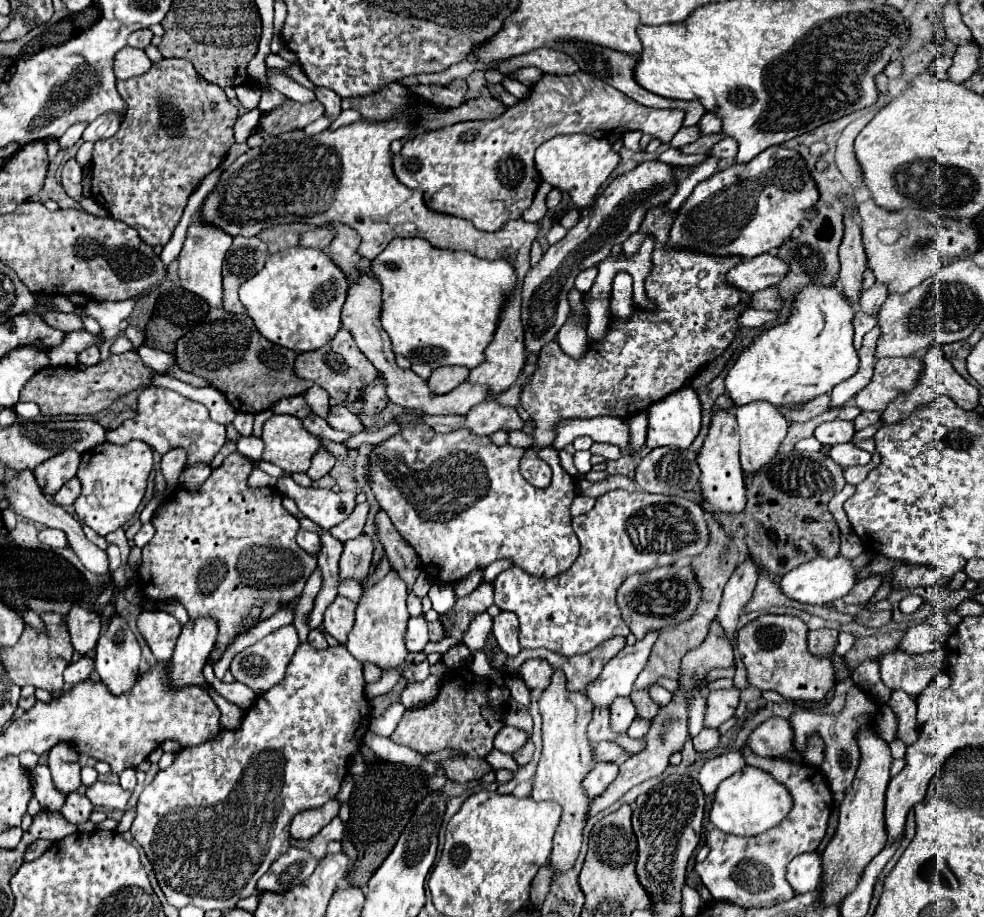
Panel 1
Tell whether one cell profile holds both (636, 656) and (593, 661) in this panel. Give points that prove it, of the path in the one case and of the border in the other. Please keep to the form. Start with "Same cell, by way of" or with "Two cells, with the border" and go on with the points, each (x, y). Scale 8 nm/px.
Two cells, with the border (584, 693), (586, 686), (592, 680), (596, 680), (603, 672), (604, 666), (626, 646)

